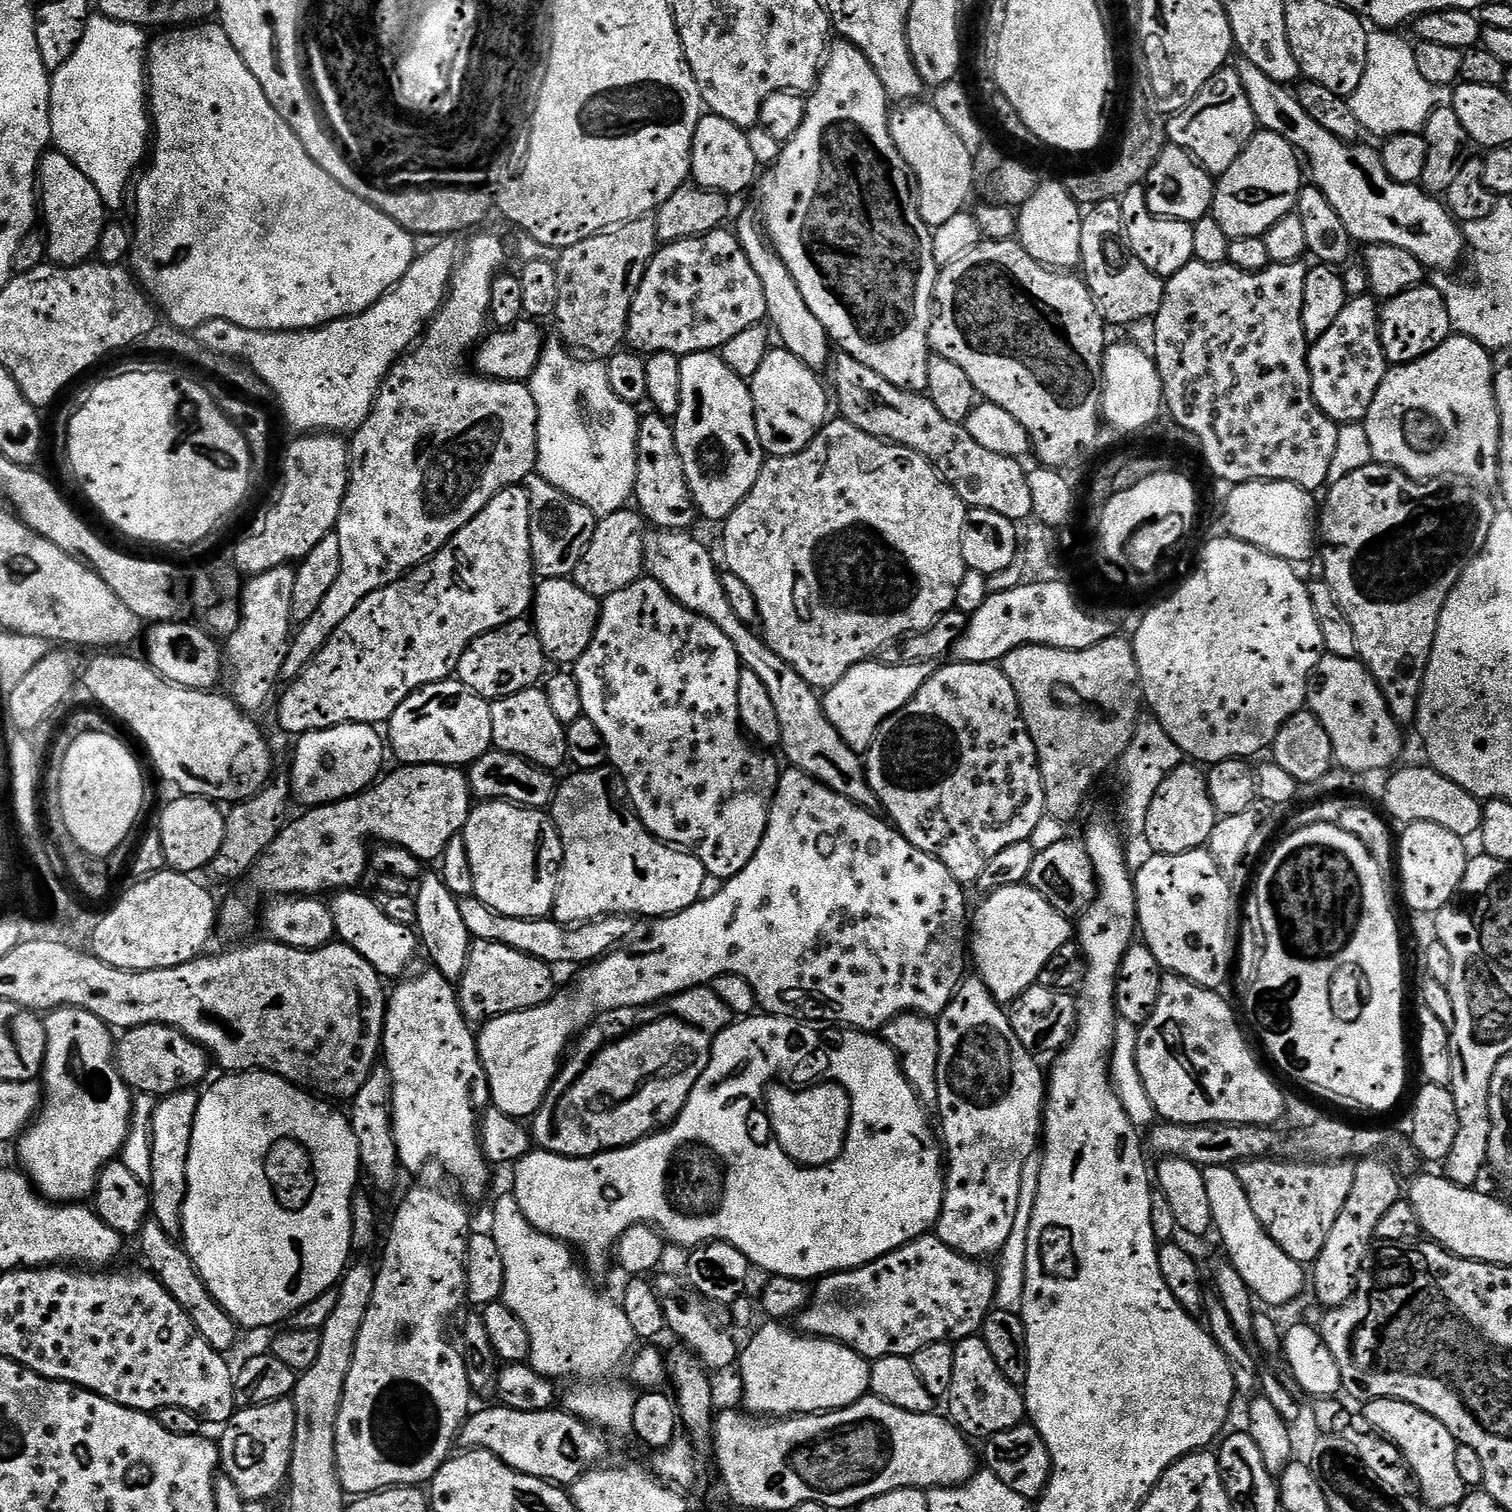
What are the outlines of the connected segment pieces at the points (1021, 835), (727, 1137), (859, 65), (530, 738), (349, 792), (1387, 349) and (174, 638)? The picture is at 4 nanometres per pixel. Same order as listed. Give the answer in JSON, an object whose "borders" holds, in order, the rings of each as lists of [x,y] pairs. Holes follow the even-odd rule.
{"borders":[[[[959,662],[945,663],[945,668],[937,667],[929,680],[924,683],[922,690],[906,702],[902,710],[898,710],[894,716],[886,718],[882,726],[876,731],[876,737],[866,753],[866,767],[868,769],[868,785],[874,790],[879,807],[885,808],[887,819],[891,821],[895,829],[905,836],[918,850],[938,858],[950,874],[961,886],[975,885],[980,879],[982,870],[990,863],[990,858],[1002,854],[1014,842],[1031,840],[1034,834],[1034,826],[1045,816],[1044,811],[1044,783],[1040,773],[1040,763],[1034,742],[1026,730],[1026,722],[1022,718],[1022,710],[1018,706],[1018,698],[1014,694],[1014,686],[1010,686],[1010,678],[1006,678],[1003,667],[996,664],[961,664]]],[[[753,1014],[737,1019],[726,1030],[715,1033],[712,1057],[706,1060],[703,1074],[698,1078],[682,1114],[672,1125],[653,1132],[645,1140],[628,1148],[599,1152],[597,1156],[569,1158],[543,1150],[529,1152],[514,1166],[513,1172],[516,1173],[510,1186],[522,1214],[537,1231],[564,1241],[573,1249],[580,1248],[584,1255],[583,1263],[596,1272],[602,1271],[608,1260],[610,1264],[616,1242],[624,1231],[635,1224],[646,1224],[655,1228],[669,1245],[681,1244],[684,1250],[691,1250],[714,1240],[722,1240],[742,1250],[749,1265],[766,1270],[772,1276],[805,1282],[815,1282],[832,1272],[861,1268],[935,1229],[944,1201],[946,1168],[942,1163],[942,1148],[933,1121],[932,1124],[928,1121],[929,1109],[917,1098],[900,1069],[894,1050],[890,1050],[883,1038],[871,1032],[844,1030],[841,1036],[828,1036],[823,1040],[812,1028],[815,1027],[811,1023],[792,1020],[789,1016]]],[[[847,42],[836,43],[831,45],[824,67],[820,69],[819,81],[807,97],[804,106],[804,122],[799,127],[798,134],[781,147],[780,157],[767,169],[768,176],[761,175],[759,177],[760,212],[758,211],[758,216],[762,221],[768,243],[780,255],[782,262],[786,262],[786,270],[790,270],[806,306],[810,306],[810,314],[814,314],[814,318],[818,318],[818,322],[822,322],[822,326],[828,331],[829,341],[835,347],[837,344],[840,352],[850,354],[855,360],[862,362],[862,366],[870,366],[870,370],[874,370],[874,374],[882,374],[882,378],[886,378],[886,382],[907,392],[924,394],[928,390],[926,382],[926,370],[930,355],[928,327],[932,324],[932,309],[938,275],[938,265],[934,258],[934,246],[932,245],[933,229],[929,228],[926,222],[922,222],[920,211],[916,209],[914,184],[910,179],[908,164],[902,158],[902,154],[898,154],[898,146],[894,146],[890,123],[890,101],[882,86],[882,78],[878,78],[874,66],[870,66],[866,54],[862,54],[858,45]]],[[[533,686],[518,694],[510,694],[501,700],[491,701],[490,726],[492,748],[497,752],[509,752],[537,764],[539,768],[556,770],[567,761],[565,725],[558,722],[543,687]]],[[[344,723],[336,727],[323,728],[320,731],[301,733],[297,740],[289,780],[292,786],[293,799],[298,804],[299,802],[304,804],[303,807],[319,807],[321,804],[336,803],[350,796],[359,795],[371,787],[381,775],[384,752],[386,756],[386,740],[375,725]]],[[[1421,286],[1406,290],[1394,298],[1383,301],[1380,310],[1380,341],[1389,365],[1409,364],[1433,352],[1453,335],[1446,302],[1434,286]]],[[[169,622],[152,624],[148,632],[147,663],[163,680],[183,688],[212,690],[222,680],[222,648],[203,627],[195,628],[192,624]],[[220,645],[220,648],[219,646]],[[221,664],[221,672],[220,672]]]]}

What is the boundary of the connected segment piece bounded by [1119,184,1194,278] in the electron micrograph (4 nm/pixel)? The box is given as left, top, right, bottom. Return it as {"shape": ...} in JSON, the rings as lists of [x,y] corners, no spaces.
{"shape":[[[1144,184],[1134,186],[1126,190],[1126,194],[1119,199],[1120,202],[1120,223],[1124,226],[1124,239],[1128,248],[1154,274],[1162,277],[1170,277],[1178,274],[1194,259],[1194,230],[1192,225],[1184,220],[1171,220],[1155,216],[1148,209]]]}

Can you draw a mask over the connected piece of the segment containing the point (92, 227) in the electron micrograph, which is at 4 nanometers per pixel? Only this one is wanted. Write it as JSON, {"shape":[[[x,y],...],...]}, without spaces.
{"shape":[[[55,150],[45,152],[40,159],[38,176],[42,181],[42,224],[44,220],[44,228],[48,231],[47,259],[65,266],[91,261],[97,255],[106,227],[106,209],[94,182],[90,182],[66,154]]]}

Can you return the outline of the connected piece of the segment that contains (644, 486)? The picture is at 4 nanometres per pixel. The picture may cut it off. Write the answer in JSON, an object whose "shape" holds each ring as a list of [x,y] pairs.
{"shape":[[[640,416],[634,504],[640,515],[660,530],[688,530],[698,520],[696,504],[686,482],[686,470],[682,470],[682,458],[678,454],[675,427],[663,416]]]}

